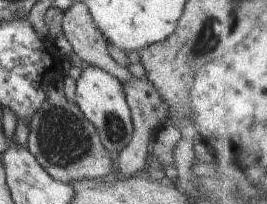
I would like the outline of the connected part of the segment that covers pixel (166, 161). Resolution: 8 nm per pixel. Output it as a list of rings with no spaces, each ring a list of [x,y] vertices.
[[[164,124],[158,132],[153,135],[154,144],[151,151],[161,163],[161,169],[164,170],[166,176],[177,181],[179,171],[173,167],[173,150],[177,143],[182,139],[181,132],[173,124]]]

